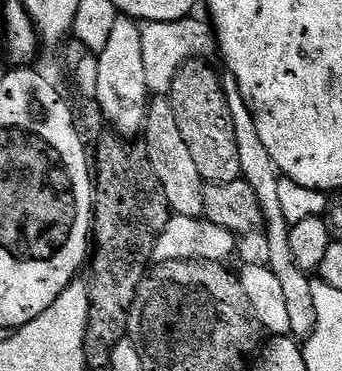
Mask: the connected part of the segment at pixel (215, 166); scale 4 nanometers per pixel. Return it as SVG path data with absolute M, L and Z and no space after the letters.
M201 59L189 60L173 77L167 100L179 123L179 135L195 159L202 182L210 185L231 183L241 177L238 144L235 141L235 127L228 111L228 101L221 88L221 77Z

